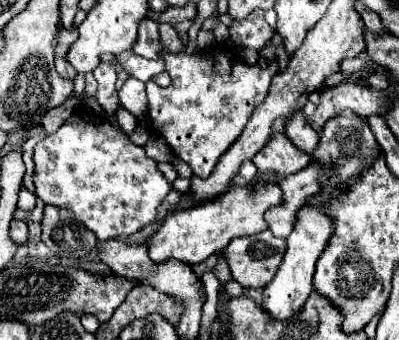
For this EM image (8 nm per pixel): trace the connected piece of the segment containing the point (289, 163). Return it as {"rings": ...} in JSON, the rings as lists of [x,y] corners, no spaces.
{"rings":[[[272,135],[268,145],[264,145],[258,155],[254,155],[252,163],[258,167],[258,171],[276,171],[280,177],[286,177],[308,167],[312,157],[294,147],[286,135]]]}

